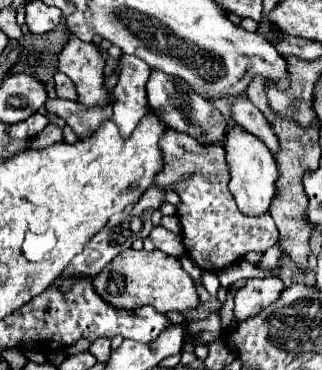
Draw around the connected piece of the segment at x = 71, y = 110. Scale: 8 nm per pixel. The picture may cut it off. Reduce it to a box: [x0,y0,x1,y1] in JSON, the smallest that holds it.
[45,97,113,139]

